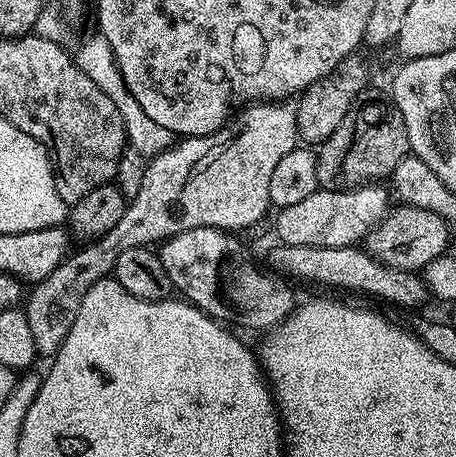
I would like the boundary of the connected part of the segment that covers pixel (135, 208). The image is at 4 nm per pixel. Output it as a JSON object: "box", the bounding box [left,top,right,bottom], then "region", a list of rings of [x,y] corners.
{"box":[26,101,298,356],"region":[[[291,101],[258,102],[243,107],[229,121],[227,126],[216,130],[213,134],[197,138],[181,137],[179,141],[155,155],[149,161],[142,184],[136,196],[127,203],[122,218],[114,228],[101,238],[89,241],[85,250],[69,253],[46,280],[35,283],[31,287],[32,295],[28,298],[26,313],[30,320],[30,328],[34,335],[37,355],[54,356],[62,348],[66,336],[70,336],[70,328],[74,328],[74,320],[78,320],[78,308],[82,308],[82,300],[86,300],[86,292],[98,280],[109,277],[118,264],[118,256],[126,252],[126,248],[139,246],[151,247],[153,244],[167,242],[169,238],[178,236],[190,228],[218,228],[229,232],[241,232],[247,226],[256,226],[272,206],[270,200],[270,175],[276,165],[282,161],[286,152],[297,149],[298,116],[296,107]]]}

